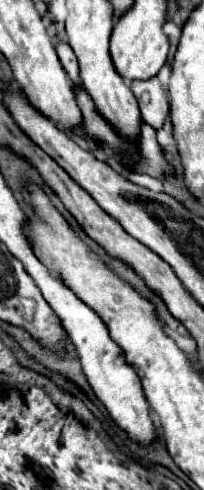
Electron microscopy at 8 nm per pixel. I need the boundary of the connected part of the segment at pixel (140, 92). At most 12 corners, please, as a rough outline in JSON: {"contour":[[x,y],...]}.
{"contour":[[159,80],[131,82],[143,122],[159,130],[169,108]]}

